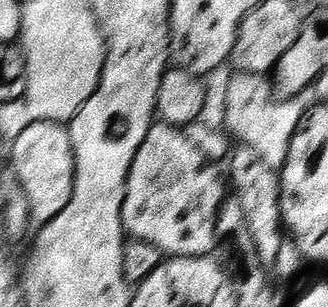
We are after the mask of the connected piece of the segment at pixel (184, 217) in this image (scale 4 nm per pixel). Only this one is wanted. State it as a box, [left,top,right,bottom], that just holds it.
[123,123,227,257]

